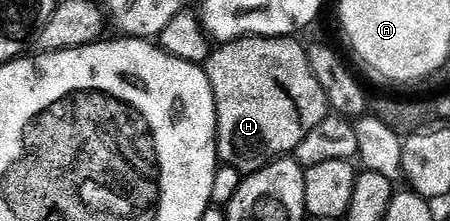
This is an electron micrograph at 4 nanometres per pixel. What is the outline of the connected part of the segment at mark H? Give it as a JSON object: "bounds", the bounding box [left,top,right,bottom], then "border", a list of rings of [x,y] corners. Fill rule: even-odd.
{"bounds":[203,35,331,173],"border":[[[249,35],[246,39],[236,39],[230,43],[214,46],[210,50],[209,58],[205,60],[203,66],[207,73],[207,81],[211,81],[211,89],[215,97],[215,109],[217,110],[217,157],[222,164],[231,166],[240,173],[252,173],[263,169],[273,160],[296,152],[299,141],[303,141],[303,137],[307,137],[307,133],[311,133],[311,129],[315,129],[315,125],[319,125],[319,121],[323,121],[330,115],[331,108],[327,97],[323,93],[323,85],[319,85],[319,81],[309,64],[309,52],[304,46],[301,48],[299,40],[300,38],[297,37],[286,37],[283,35],[279,37]]]}

